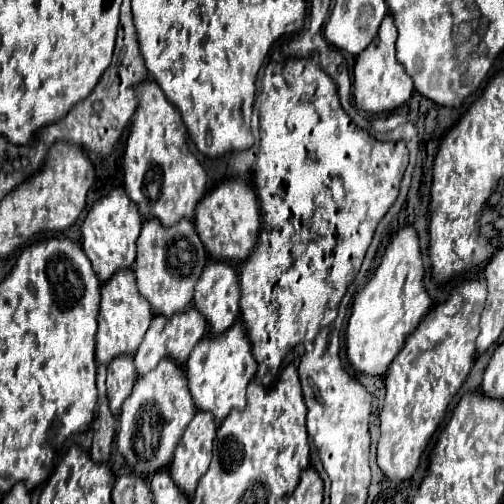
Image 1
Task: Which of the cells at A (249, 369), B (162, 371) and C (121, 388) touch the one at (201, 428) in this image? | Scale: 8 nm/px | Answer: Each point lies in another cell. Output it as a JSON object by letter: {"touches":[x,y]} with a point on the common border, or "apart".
{"A":{"touches":[210,412]},"B":{"touches":[181,438]},"C":"apart"}

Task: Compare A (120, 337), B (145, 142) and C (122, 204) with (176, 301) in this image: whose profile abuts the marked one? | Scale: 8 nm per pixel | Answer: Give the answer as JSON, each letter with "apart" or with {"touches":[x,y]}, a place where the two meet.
{"A":{"touches":[141,292]},"B":{"touches":[164,225]},"C":{"touches":[136,243]}}

